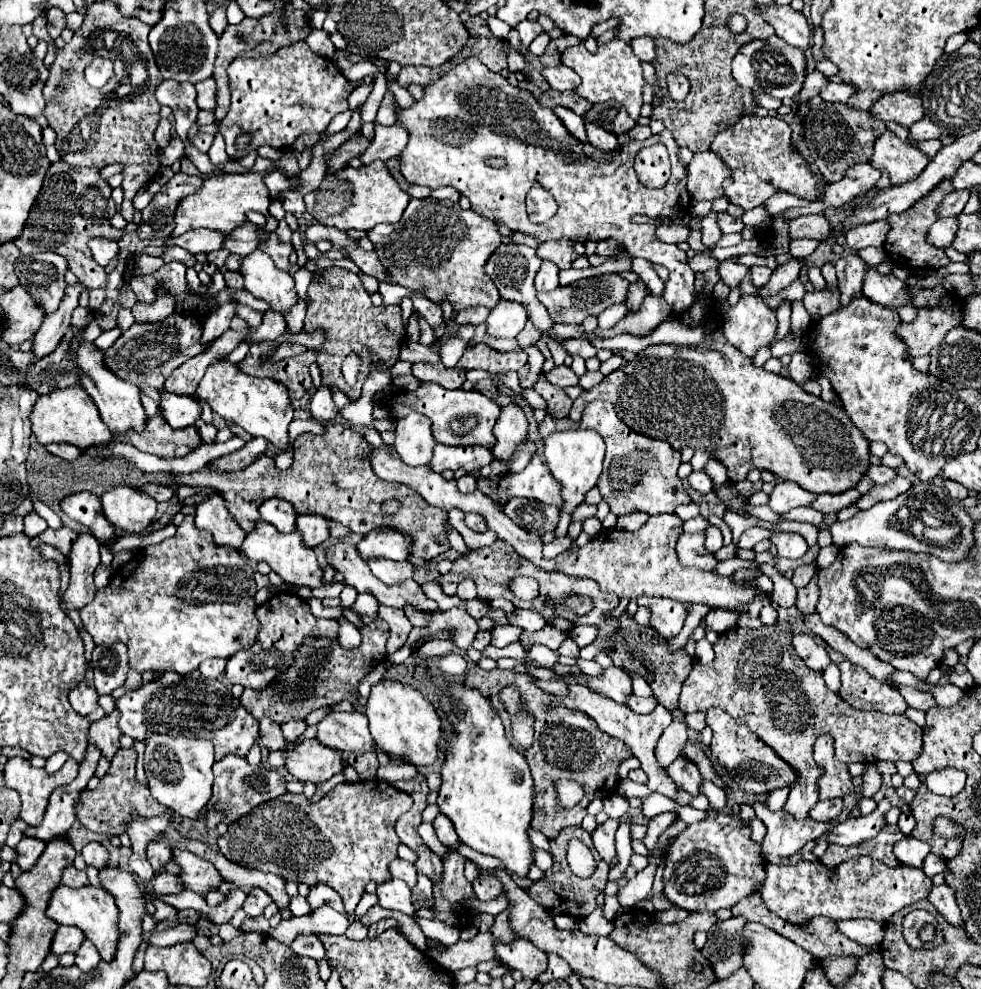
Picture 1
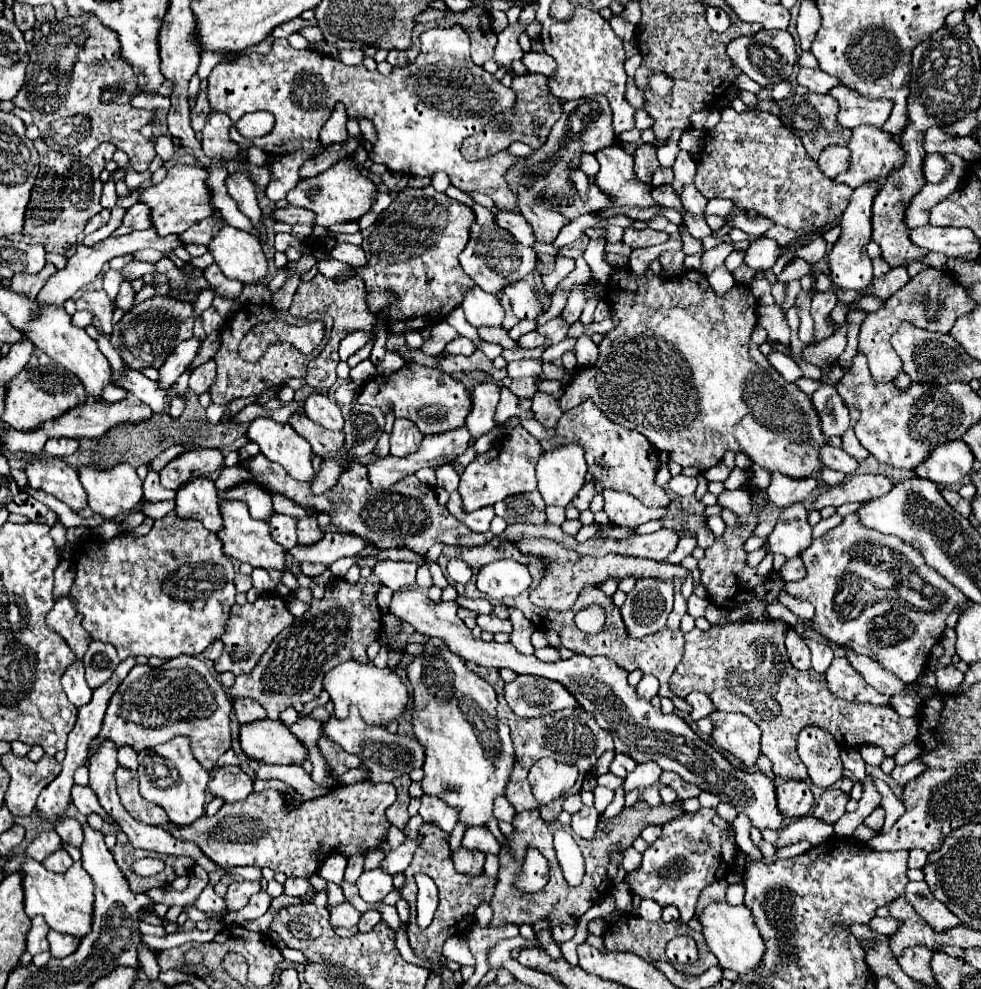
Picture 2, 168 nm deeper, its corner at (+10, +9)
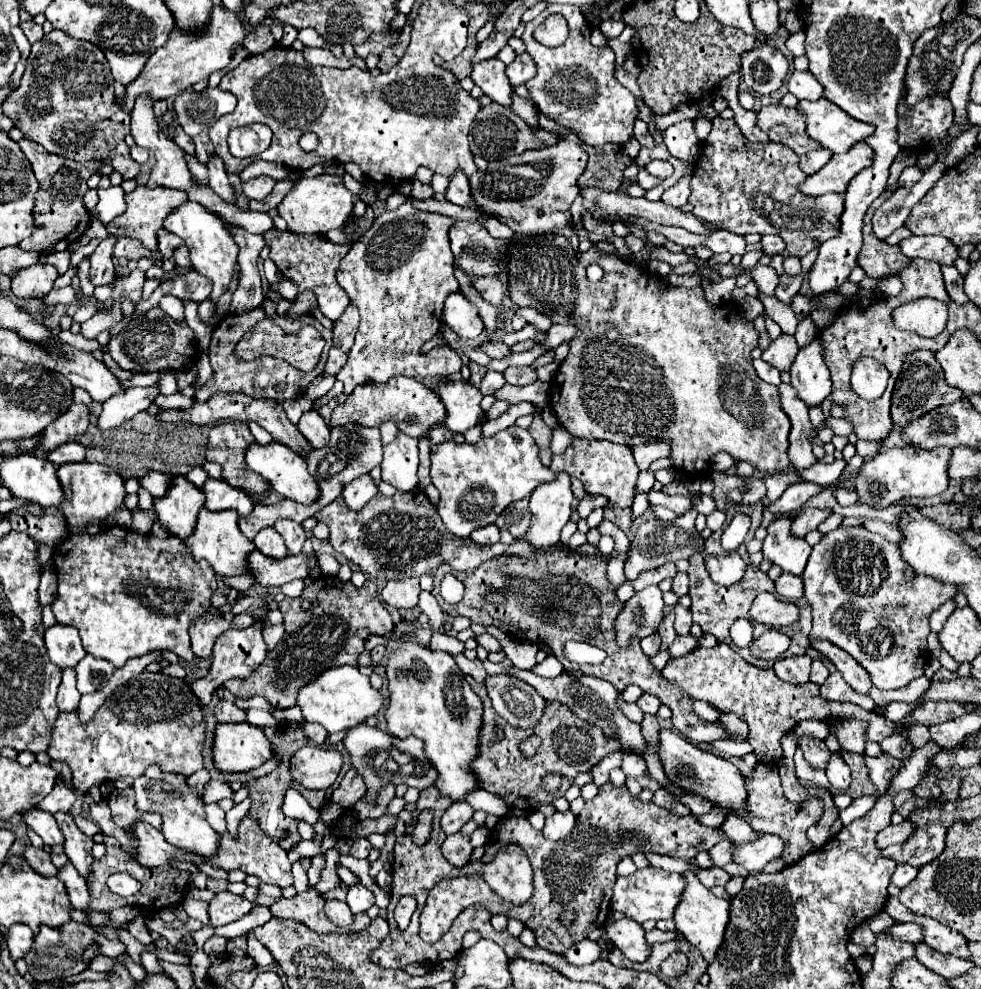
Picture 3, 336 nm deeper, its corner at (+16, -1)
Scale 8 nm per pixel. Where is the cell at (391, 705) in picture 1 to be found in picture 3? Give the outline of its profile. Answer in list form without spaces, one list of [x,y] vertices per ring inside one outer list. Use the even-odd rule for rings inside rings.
[[[342,665],[342,667],[332,667],[320,673],[314,681],[304,685],[298,691],[296,705],[302,709],[302,715],[310,723],[320,723],[328,733],[336,733],[348,727],[356,727],[364,723],[366,717],[374,715],[382,707],[382,695],[380,691],[372,689],[370,679],[358,671],[358,667],[352,665]]]

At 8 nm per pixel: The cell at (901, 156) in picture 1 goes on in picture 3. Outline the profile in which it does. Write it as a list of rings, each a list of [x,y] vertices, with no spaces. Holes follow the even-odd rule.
[[[864,141],[856,143],[848,153],[834,155],[820,171],[808,175],[806,181],[800,183],[800,191],[806,195],[844,193],[848,181],[868,165],[872,165],[872,149]]]

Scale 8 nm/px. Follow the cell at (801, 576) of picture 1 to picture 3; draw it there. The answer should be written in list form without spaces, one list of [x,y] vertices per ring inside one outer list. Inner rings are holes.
[[[782,573],[776,579],[776,593],[786,599],[786,601],[796,601],[804,595],[804,585],[802,579],[798,575],[790,575],[790,573]]]

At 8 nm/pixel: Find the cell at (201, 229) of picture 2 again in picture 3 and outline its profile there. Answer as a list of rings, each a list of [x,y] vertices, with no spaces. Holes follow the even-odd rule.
[[[166,229],[158,231],[158,251],[162,253],[162,259],[170,259],[174,249],[180,245],[182,245],[182,241],[178,237],[172,237],[172,233],[168,233]]]

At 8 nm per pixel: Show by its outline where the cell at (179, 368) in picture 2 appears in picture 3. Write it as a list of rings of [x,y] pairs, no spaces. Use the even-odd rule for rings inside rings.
[[[156,385],[134,387],[134,389],[128,389],[126,393],[124,391],[116,393],[102,405],[102,413],[98,417],[98,429],[106,431],[112,427],[118,427],[126,419],[132,419],[134,415],[142,413],[158,393],[160,391]]]

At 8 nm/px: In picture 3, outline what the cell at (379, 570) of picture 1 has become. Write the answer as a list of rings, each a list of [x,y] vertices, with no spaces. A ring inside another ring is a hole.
[[[416,577],[404,579],[404,581],[388,581],[382,589],[382,599],[386,605],[392,605],[396,609],[412,609],[418,605],[420,585]]]

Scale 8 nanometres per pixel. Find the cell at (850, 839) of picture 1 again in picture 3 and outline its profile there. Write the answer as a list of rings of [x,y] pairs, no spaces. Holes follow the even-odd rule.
[[[758,835],[754,841],[736,843],[732,851],[732,861],[748,871],[760,871],[768,861],[780,857],[784,843],[776,835]]]

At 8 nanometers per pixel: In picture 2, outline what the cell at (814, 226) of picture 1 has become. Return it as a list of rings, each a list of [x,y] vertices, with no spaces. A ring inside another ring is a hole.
[[[734,207],[732,213],[726,217],[726,223],[728,223],[728,221],[732,221],[732,227],[738,227],[738,229],[746,231],[752,239],[758,237],[758,235],[764,235],[770,227],[776,225],[772,219],[768,219],[768,217],[764,217],[764,215],[750,217],[750,215],[746,215],[744,211],[740,211],[740,209],[736,209],[736,207]]]

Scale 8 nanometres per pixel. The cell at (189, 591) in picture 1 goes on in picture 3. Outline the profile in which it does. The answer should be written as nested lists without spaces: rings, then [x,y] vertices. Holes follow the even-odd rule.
[[[112,525],[102,533],[88,535],[78,533],[66,537],[54,547],[52,565],[58,577],[56,599],[52,601],[52,613],[60,625],[72,625],[80,631],[82,647],[86,653],[110,661],[114,667],[122,667],[128,659],[146,655],[156,649],[168,649],[178,655],[180,661],[192,661],[188,627],[192,619],[204,615],[210,607],[210,597],[216,591],[216,573],[210,563],[196,563],[178,537],[160,539],[152,533],[140,535],[132,529]]]

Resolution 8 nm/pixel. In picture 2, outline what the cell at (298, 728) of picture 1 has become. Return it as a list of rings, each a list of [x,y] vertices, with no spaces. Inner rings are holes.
[[[302,717],[296,723],[288,725],[288,729],[302,739],[302,743],[308,747],[308,759],[312,759],[312,751],[318,749],[318,739],[320,739],[320,721],[314,721],[310,717]]]

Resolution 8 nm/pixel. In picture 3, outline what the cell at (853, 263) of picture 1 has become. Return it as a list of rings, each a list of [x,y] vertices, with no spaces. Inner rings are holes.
[[[814,339],[810,345],[806,345],[804,349],[798,351],[796,363],[790,369],[790,377],[792,377],[792,387],[796,389],[796,397],[800,401],[804,401],[806,407],[818,407],[830,395],[832,381],[830,381],[828,367],[824,365],[824,359],[820,357],[820,341],[818,339]]]

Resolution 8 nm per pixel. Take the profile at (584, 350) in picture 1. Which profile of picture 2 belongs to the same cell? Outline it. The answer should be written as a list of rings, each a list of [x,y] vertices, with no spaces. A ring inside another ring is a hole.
[[[538,331],[526,333],[526,335],[522,335],[522,337],[518,339],[518,345],[524,347],[524,349],[536,349],[536,347],[540,347],[540,345],[544,345],[544,343],[546,343],[546,337],[544,337],[542,333],[538,333]]]

